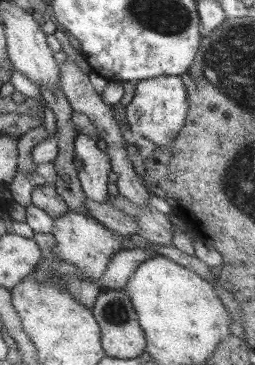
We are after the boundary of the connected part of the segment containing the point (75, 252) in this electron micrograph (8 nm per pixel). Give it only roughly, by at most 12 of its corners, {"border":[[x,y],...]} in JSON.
{"border":[[90,215],[54,219],[47,253],[78,266],[94,283],[124,250]]}

